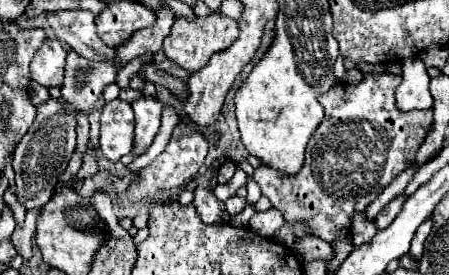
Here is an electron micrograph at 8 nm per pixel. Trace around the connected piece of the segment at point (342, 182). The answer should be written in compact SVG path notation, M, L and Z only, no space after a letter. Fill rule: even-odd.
M365 74L359 84L335 84L329 91L319 96L319 104L325 110L325 118L319 128L311 134L307 144L305 164L295 174L295 178L279 178L275 170L267 170L267 166L259 166L253 174L257 184L261 186L263 196L271 200L271 206L277 208L287 224L305 224L311 234L325 242L333 242L343 236L351 228L351 218L355 212L363 212L407 166L415 162L415 152L423 144L431 124L433 110L413 110L411 114L403 114L395 110L395 88L401 84L401 76L395 74ZM375 120L391 120L389 130L383 134L375 134Z

